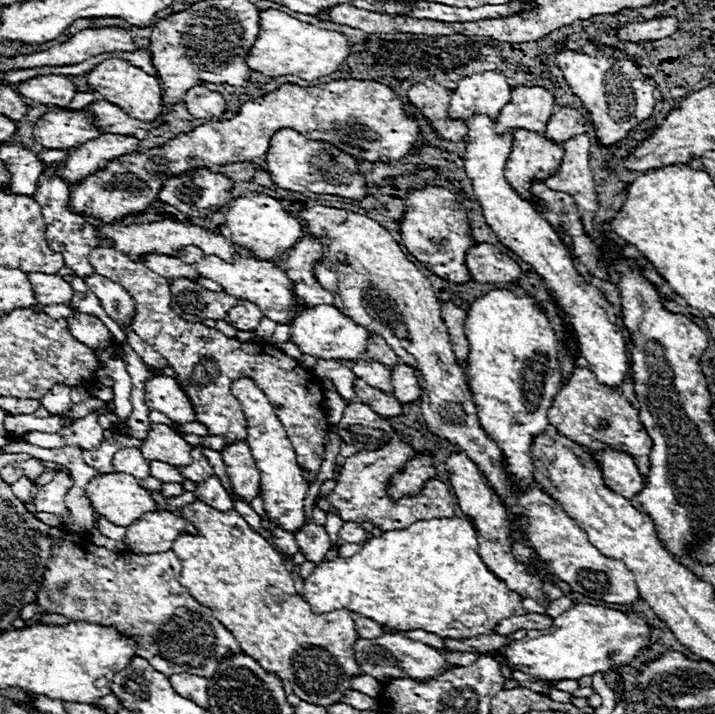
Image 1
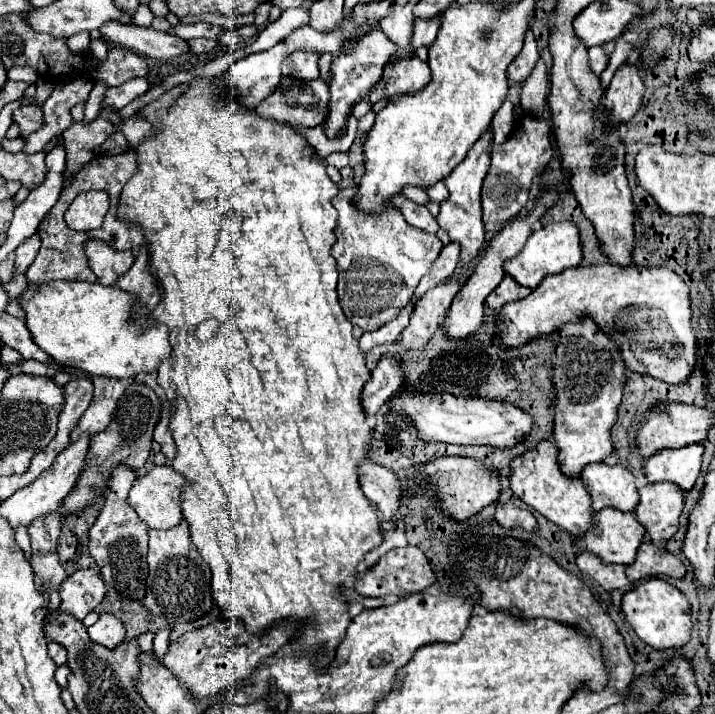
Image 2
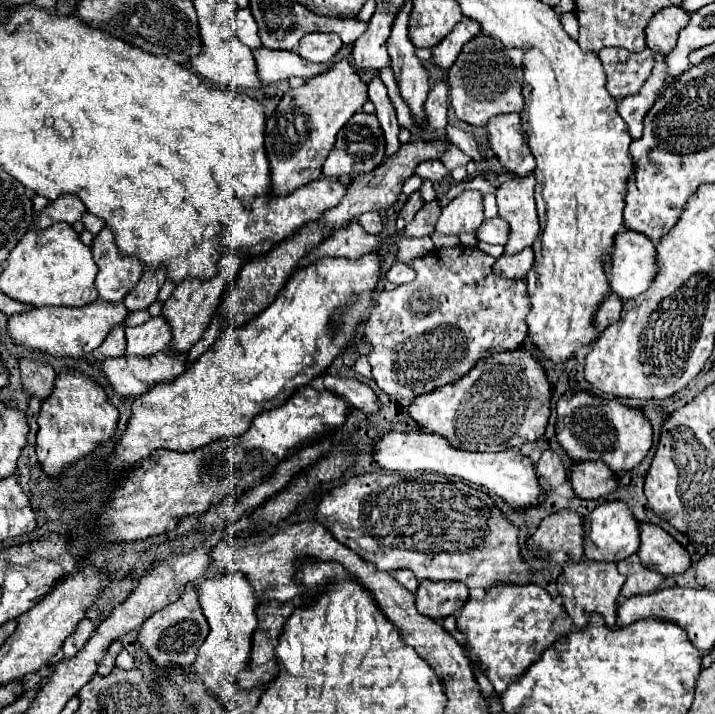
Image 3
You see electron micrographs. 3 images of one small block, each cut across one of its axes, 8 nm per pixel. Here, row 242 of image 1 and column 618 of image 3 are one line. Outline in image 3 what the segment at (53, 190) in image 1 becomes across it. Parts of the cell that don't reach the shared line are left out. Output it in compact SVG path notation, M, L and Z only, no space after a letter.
M608 48L608 50L600 50L598 58L604 64L608 76L606 90L616 100L636 94L636 90L640 90L648 80L648 76L652 74L656 62L656 56L648 48L640 54L632 54L620 48Z

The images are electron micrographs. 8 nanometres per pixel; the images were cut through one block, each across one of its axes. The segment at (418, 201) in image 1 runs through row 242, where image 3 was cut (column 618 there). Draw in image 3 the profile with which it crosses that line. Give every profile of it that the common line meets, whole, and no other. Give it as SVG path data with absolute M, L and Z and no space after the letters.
M566 392L558 402L556 438L574 460L602 460L612 470L628 472L636 468L652 448L652 424L640 408L628 408L616 400L602 400L588 392Z

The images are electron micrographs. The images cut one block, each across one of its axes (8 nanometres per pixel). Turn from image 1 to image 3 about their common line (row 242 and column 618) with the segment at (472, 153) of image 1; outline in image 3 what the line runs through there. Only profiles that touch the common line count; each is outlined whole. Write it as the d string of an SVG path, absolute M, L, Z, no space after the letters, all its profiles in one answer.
M604 502L584 520L584 556L596 562L620 562L638 550L638 522L624 502Z

